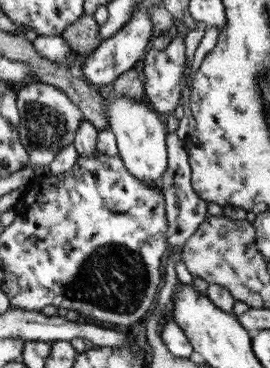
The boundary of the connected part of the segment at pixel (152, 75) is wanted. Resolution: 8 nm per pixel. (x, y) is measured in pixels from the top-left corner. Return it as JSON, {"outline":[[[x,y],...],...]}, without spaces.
{"outline":[[[177,34],[162,51],[149,49],[142,58],[145,101],[162,118],[181,103],[181,79],[185,71],[185,39]]]}

